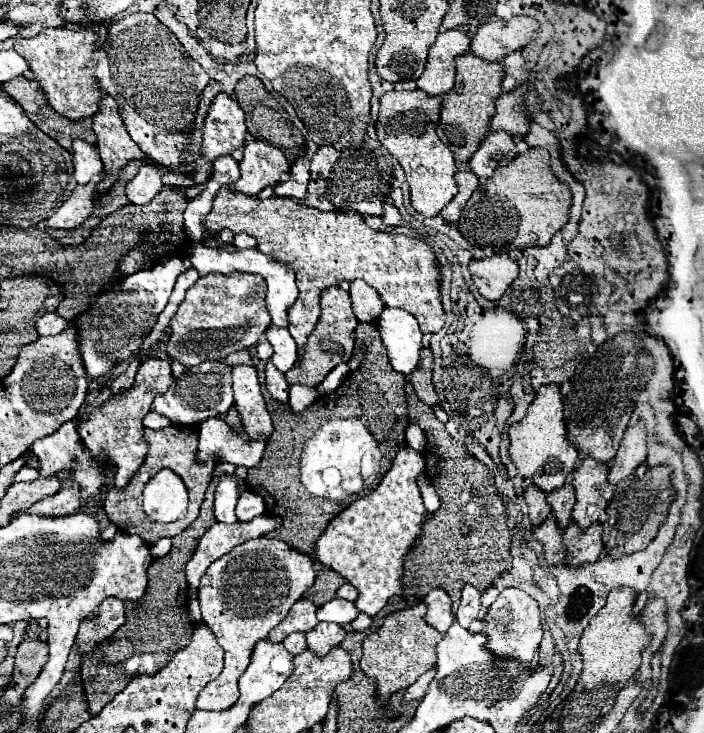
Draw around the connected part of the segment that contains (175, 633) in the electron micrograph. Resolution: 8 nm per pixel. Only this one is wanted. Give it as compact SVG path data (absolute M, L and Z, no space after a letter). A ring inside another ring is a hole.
M219 475L212 479L198 518L192 522L192 526L188 526L188 530L172 538L172 550L166 556L152 560L148 568L148 588L144 592L144 598L140 598L140 606L136 606L136 602L124 602L126 624L120 626L120 630L116 630L116 634L112 634L108 642L100 642L100 646L96 646L92 654L82 656L80 676L92 716L100 714L102 706L108 704L128 684L132 674L156 674L166 666L166 662L180 646L186 646L190 642L194 624L186 618L188 584L184 578L184 566L188 558L194 554L200 536L216 524L214 494L223 476Z

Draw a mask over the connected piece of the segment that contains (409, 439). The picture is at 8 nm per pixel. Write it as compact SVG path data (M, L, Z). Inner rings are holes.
M410 424L405 431L406 445L416 450L417 452L424 452L426 447L426 436L422 429L416 424Z

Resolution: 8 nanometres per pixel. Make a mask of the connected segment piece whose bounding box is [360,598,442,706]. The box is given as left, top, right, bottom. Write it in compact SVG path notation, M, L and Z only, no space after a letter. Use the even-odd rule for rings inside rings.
M416 598L412 604L406 602L402 610L390 612L384 618L382 626L368 638L364 638L360 668L368 678L372 676L372 680L376 682L378 706L386 706L388 698L394 692L408 688L410 684L416 682L420 674L428 672L436 664L436 644L440 642L442 634L436 632L434 626L428 626L428 622L424 622L424 614L426 602L422 598Z

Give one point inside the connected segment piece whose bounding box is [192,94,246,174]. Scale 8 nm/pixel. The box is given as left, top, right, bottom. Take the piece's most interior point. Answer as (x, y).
(223, 131)

